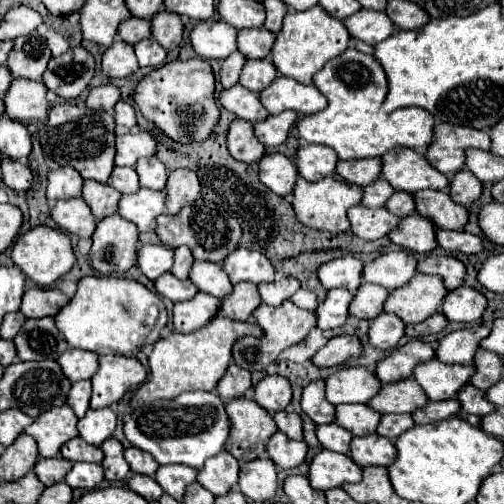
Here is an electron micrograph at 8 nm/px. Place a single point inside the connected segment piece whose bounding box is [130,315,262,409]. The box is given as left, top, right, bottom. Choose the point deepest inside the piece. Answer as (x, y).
(197, 360)

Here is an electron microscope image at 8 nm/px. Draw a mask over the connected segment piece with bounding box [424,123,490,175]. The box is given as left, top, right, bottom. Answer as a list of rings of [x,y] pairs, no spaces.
[[[438,123],[434,127],[434,139],[428,145],[424,157],[440,173],[452,175],[456,173],[456,169],[464,167],[464,149],[468,147],[488,151],[490,149],[488,133],[460,125],[454,127],[450,123]]]

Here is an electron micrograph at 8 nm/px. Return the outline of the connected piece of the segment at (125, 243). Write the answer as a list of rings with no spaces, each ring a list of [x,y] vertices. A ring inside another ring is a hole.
[[[110,215],[98,221],[92,235],[90,263],[102,275],[124,273],[134,263],[138,231],[136,225],[122,219],[120,215]]]

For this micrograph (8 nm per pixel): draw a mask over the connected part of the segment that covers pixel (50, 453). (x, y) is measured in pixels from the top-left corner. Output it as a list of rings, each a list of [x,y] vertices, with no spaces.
[[[62,405],[44,411],[32,425],[24,429],[24,433],[36,439],[40,457],[54,457],[66,441],[78,437],[76,421],[74,411],[68,405]]]

